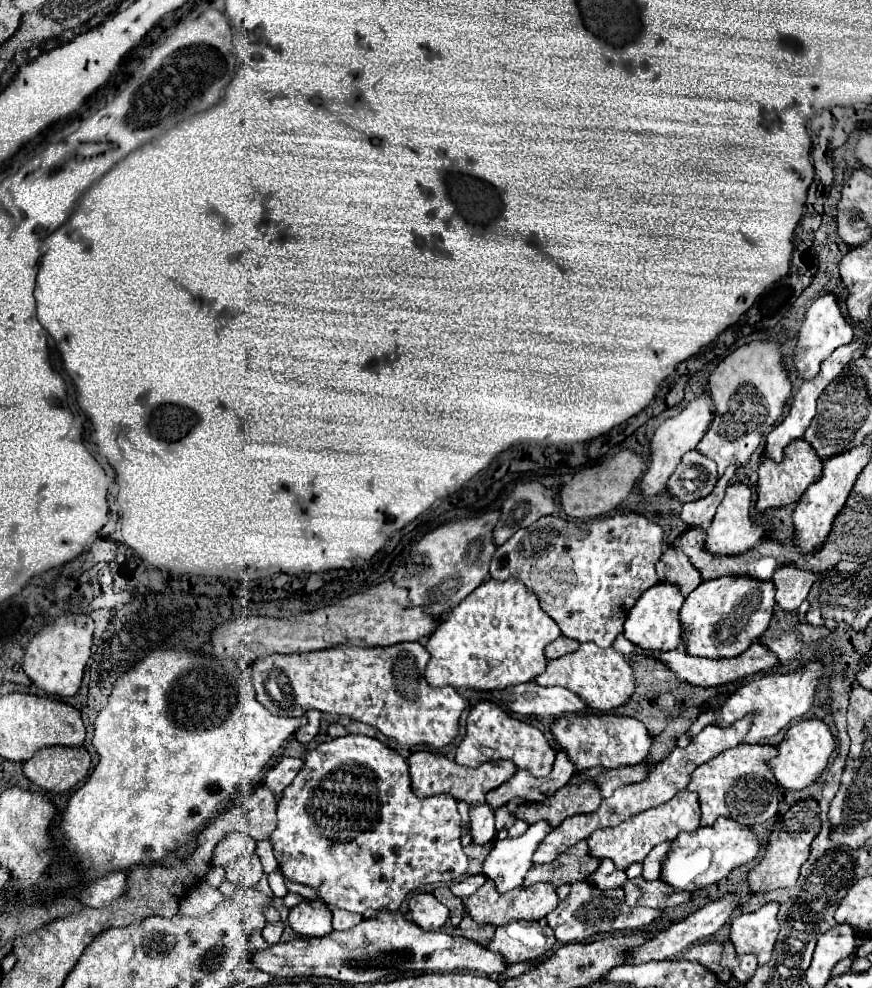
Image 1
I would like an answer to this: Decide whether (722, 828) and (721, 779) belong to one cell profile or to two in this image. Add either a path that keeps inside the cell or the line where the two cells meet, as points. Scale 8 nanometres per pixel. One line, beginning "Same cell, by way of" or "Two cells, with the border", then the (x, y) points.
Two cells, with the border (700, 827), (711, 826), (720, 816), (727, 816), (728, 818), (737, 820), (740, 824), (744, 824), (744, 826), (753, 829)

